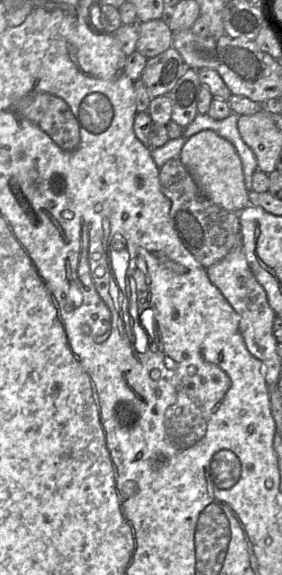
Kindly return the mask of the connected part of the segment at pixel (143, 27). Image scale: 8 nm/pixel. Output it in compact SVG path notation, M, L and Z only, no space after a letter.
M166 19L137 22L138 41L136 51L147 59L156 57L172 47L173 31Z

